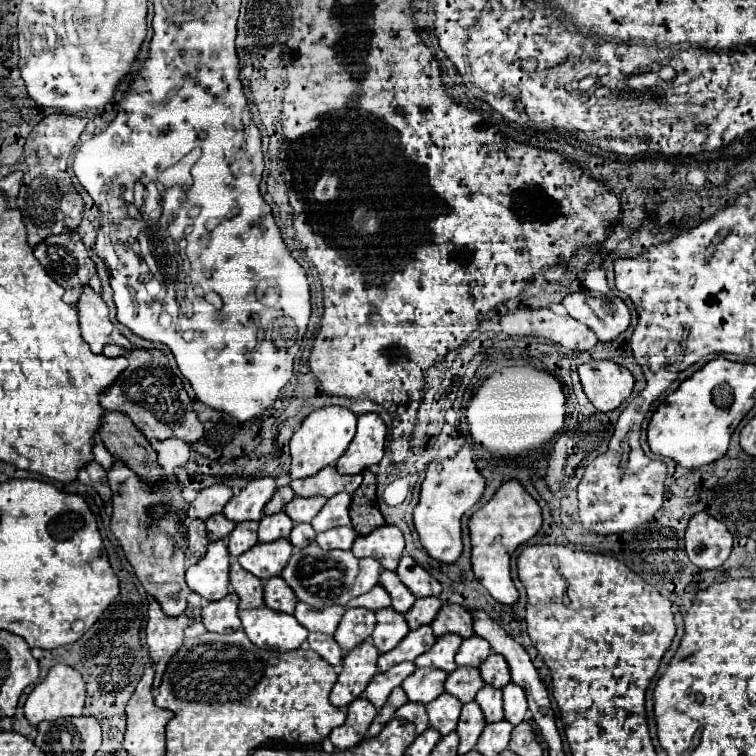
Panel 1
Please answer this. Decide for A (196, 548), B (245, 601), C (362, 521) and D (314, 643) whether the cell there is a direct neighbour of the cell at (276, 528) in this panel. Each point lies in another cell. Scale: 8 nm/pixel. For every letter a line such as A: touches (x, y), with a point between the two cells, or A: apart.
A: apart
B: apart
C: apart
D: apart

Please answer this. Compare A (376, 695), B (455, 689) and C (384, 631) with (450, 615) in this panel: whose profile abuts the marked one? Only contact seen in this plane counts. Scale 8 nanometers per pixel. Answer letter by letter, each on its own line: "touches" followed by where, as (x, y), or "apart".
A: apart
B: apart
C: apart

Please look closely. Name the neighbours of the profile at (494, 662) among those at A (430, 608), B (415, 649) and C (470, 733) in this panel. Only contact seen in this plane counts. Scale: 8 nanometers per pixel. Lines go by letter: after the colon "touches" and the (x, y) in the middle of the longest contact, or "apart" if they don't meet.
A: apart
B: apart
C: apart

